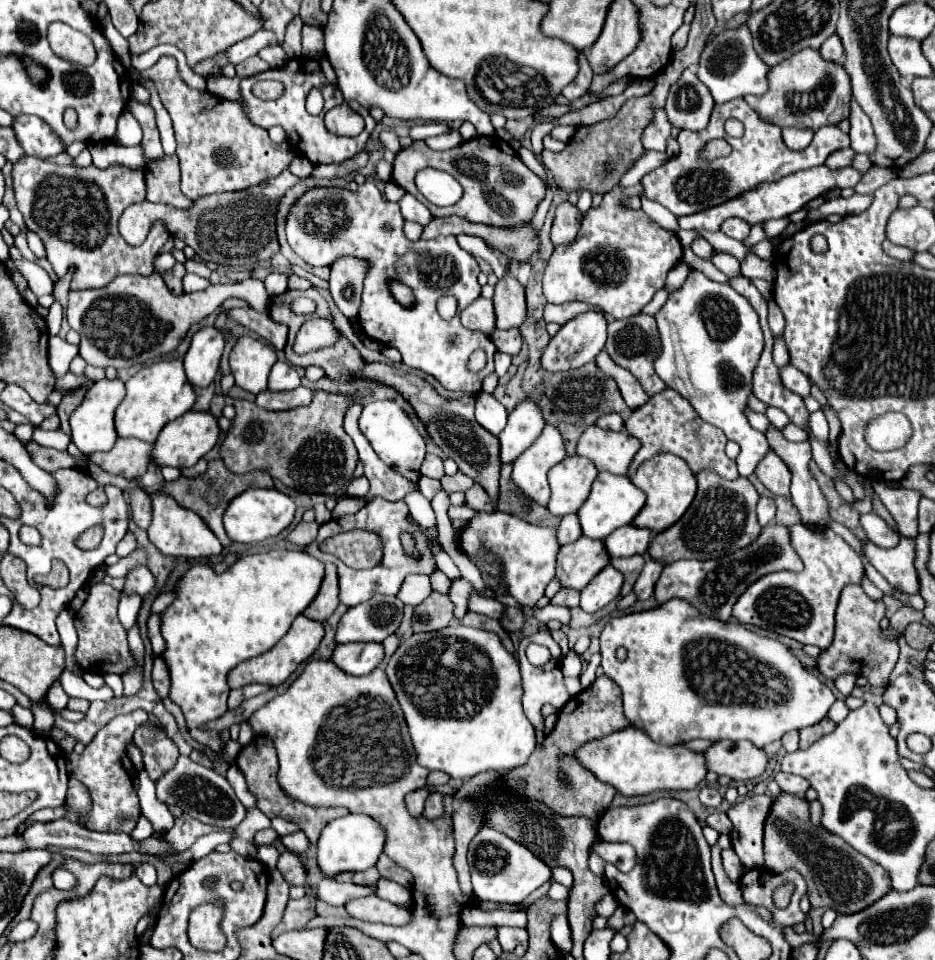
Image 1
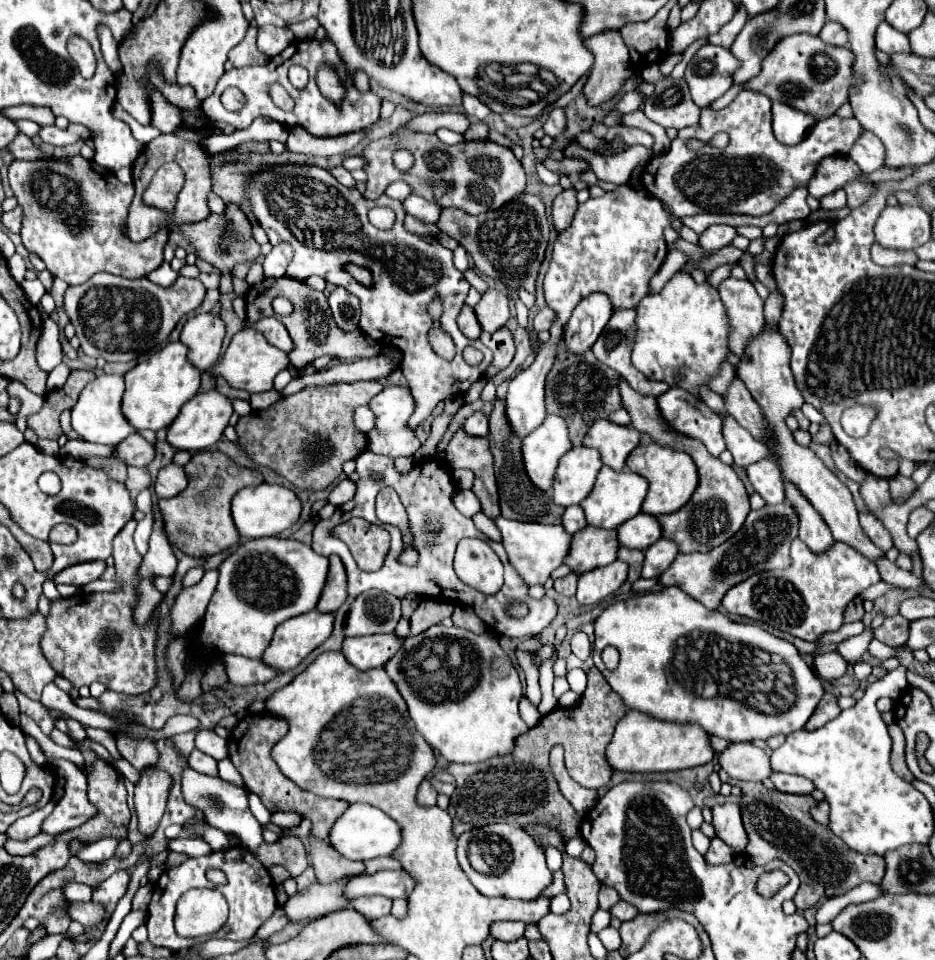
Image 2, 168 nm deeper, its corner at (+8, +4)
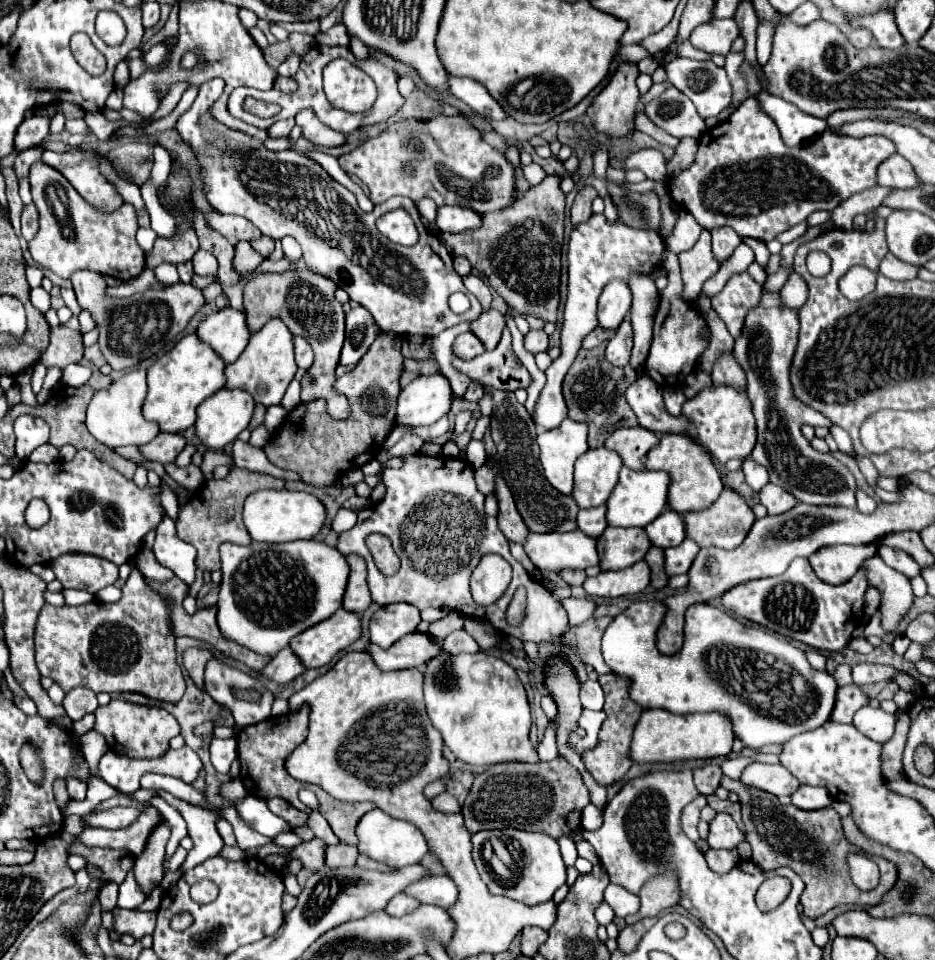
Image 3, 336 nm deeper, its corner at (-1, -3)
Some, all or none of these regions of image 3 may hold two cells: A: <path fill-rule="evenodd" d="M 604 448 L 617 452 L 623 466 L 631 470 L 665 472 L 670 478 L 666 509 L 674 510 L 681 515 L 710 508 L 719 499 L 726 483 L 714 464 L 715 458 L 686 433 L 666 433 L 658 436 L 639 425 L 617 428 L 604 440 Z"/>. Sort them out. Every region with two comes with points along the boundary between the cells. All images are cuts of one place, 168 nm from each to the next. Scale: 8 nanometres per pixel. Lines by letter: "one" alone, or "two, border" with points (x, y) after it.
A: two, border (660, 436), (659, 440), (647, 452), (643, 460), (644, 468)

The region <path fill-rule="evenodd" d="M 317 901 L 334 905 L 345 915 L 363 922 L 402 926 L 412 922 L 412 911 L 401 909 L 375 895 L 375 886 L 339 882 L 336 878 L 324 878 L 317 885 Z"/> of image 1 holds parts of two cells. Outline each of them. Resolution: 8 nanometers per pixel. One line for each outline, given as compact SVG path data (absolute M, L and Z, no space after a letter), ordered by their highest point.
M324 878L317 885L317 901L326 901L328 905L334 905L338 909L348 900L375 894L375 886L355 885L349 882L339 882L336 878Z
M375 894L348 900L342 907L345 915L363 922L402 926L412 922L412 911L401 909Z

